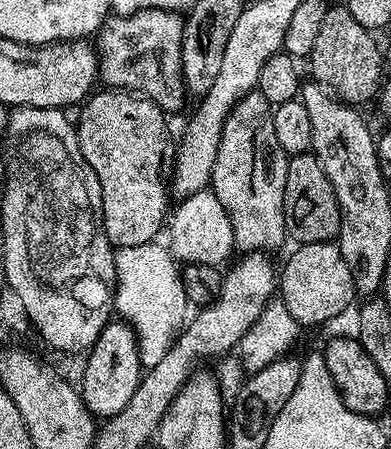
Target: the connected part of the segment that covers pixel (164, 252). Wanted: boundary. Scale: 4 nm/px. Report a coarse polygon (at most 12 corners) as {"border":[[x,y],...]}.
{"border":[[164,244],[114,252],[116,316],[138,331],[186,324]]}

